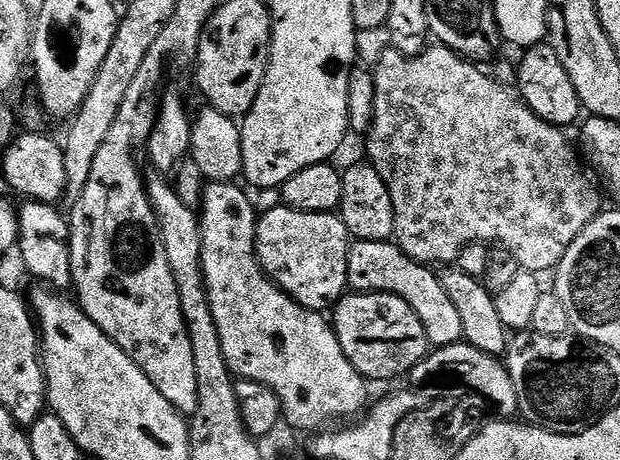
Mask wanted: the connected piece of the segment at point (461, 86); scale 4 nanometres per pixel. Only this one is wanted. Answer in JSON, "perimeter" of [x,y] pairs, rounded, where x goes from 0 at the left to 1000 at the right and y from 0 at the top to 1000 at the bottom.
{"perimeter":[[[702,96],[702,98],[697,98],[697,100],[695,100],[695,102],[694,102],[694,104],[690,104],[690,107],[685,107],[685,109],[681,109],[681,111],[679,111],[679,113],[677,113],[677,117],[666,117],[666,120],[660,120],[660,117],[650,117],[650,115],[648,115],[648,113],[645,113],[645,109],[640,109],[640,107],[635,107],[635,104],[632,104],[632,107],[627,107],[627,109],[623,109],[623,113],[621,113],[621,115],[619,115],[619,117],[618,117],[618,120],[616,120],[616,122],[615,122],[615,130],[613,130],[613,133],[611,133],[611,135],[610,135],[610,139],[606,139],[606,143],[605,143],[605,146],[603,146],[603,148],[602,148],[602,159],[603,159],[603,165],[605,165],[605,187],[606,187],[606,200],[605,200],[605,207],[603,207],[603,209],[602,209],[602,261],[600,261],[600,263],[598,263],[598,278],[597,278],[597,283],[594,283],[594,285],[592,285],[592,289],[590,289],[590,293],[589,293],[589,307],[592,307],[592,335],[594,335],[594,339],[592,339],[592,337],[590,337],[590,341],[592,341],[592,343],[594,343],[594,346],[595,346],[595,352],[597,352],[597,359],[600,359],[600,361],[605,361],[605,363],[606,363],[606,365],[608,365],[608,374],[615,374],[615,391],[621,391],[621,409],[627,409],[627,435],[634,435],[634,470],[635,470],[635,472],[637,472],[637,513],[635,513],[635,520],[634,520],[634,524],[635,524],[635,528],[637,528],[637,533],[639,533],[639,535],[644,535],[644,537],[647,537],[647,539],[648,539],[648,541],[650,541],[650,546],[653,546],[653,548],[655,548],[655,552],[656,552],[656,554],[660,554],[660,557],[661,557],[661,559],[663,559],[663,561],[665,561],[665,563],[666,563],[666,565],[673,565],[673,567],[674,567],[674,570],[679,570],[679,572],[684,572],[684,574],[703,574],[703,572],[702,572],[702,570],[708,570],[708,572],[706,572],[706,574],[734,574],[734,572],[739,572],[739,565],[740,565],[740,552],[742,552],[742,550],[744,550],[744,548],[745,548],[745,546],[747,546],[747,541],[750,541],[750,539],[752,539],[752,537],[753,537],[753,535],[755,535],[755,533],[756,533],[756,530],[763,530],[763,528],[765,528],[765,526],[777,526],[777,528],[781,528],[781,530],[797,530],[797,533],[798,533],[798,535],[813,535],[813,537],[815,537],[815,541],[818,541],[818,543],[819,543],[819,546],[821,546],[821,548],[827,548],[827,557],[831,557],[831,559],[832,559],[832,561],[834,561],[834,565],[835,565],[835,567],[837,567],[837,576],[839,576],[839,580],[842,580],[842,585],[844,585],[844,587],[845,587],[845,589],[850,589],[850,591],[871,591],[871,589],[869,589],[869,587],[882,587],[882,591],[889,591],[889,589],[894,589],[894,585],[895,585],[895,580],[897,580],[897,578],[900,578],[900,574],[902,574],[902,567],[905,567],[905,565],[906,565],[906,561],[908,561],[908,559],[910,559],[910,557],[911,557],[911,548],[913,548],[913,546],[915,546],[915,541],[916,541],[916,539],[918,539],[918,530],[924,530],[924,522],[931,522],[931,513],[932,513],[932,511],[934,511],[934,507],[935,507],[935,504],[939,504],[939,500],[942,500],[942,496],[945,496],[945,491],[947,491],[947,489],[950,489],[950,487],[952,487],[952,485],[953,485],[953,480],[956,480],[956,476],[960,476],[960,470],[961,470],[961,465],[965,465],[965,463],[968,463],[968,457],[969,457],[969,446],[968,446],[968,448],[966,448],[966,422],[965,422],[965,417],[963,417],[963,415],[960,415],[960,413],[958,413],[958,409],[956,409],[956,407],[953,407],[953,396],[952,396],[952,391],[950,391],[950,389],[947,389],[947,378],[945,378],[945,374],[944,374],[944,372],[940,372],[940,361],[942,361],[942,354],[940,354],[940,352],[939,352],[939,350],[937,350],[937,343],[935,343],[935,337],[934,337],[934,335],[932,335],[932,333],[931,333],[931,326],[929,326],[929,335],[931,335],[931,337],[927,337],[927,326],[926,326],[926,322],[924,322],[924,320],[921,320],[921,309],[919,309],[919,304],[918,304],[918,302],[915,302],[915,300],[913,300],[913,296],[911,296],[911,293],[908,293],[908,291],[913,291],[913,289],[910,289],[910,285],[908,285],[908,283],[906,283],[906,280],[903,280],[903,276],[900,276],[900,274],[887,274],[887,270],[885,270],[885,267],[882,267],[882,265],[881,265],[881,263],[879,263],[879,261],[873,261],[873,259],[871,259],[871,257],[869,257],[869,254],[866,254],[866,252],[865,252],[865,250],[863,250],[863,248],[861,248],[861,243],[860,243],[860,241],[858,241],[858,239],[855,239],[855,235],[853,235],[853,233],[852,233],[852,230],[848,230],[848,228],[847,228],[847,224],[844,224],[844,217],[842,217],[842,213],[839,213],[839,211],[837,211],[837,207],[835,207],[835,202],[832,202],[832,198],[831,198],[831,196],[829,196],[829,193],[826,193],[826,189],[824,189],[824,187],[823,187],[823,191],[824,191],[824,196],[823,196],[823,191],[821,191],[821,189],[818,189],[818,187],[810,187],[810,183],[808,183],[808,180],[805,180],[805,178],[803,178],[803,174],[802,174],[802,172],[798,172],[798,170],[790,170],[790,165],[789,165],[789,163],[785,163],[785,161],[784,161],[784,157],[782,157],[782,154],[779,154],[779,148],[774,148],[774,146],[773,146],[773,143],[771,143],[771,141],[768,141],[768,137],[765,137],[765,135],[761,135],[761,133],[758,133],[758,130],[755,130],[755,128],[750,128],[750,126],[745,126],[745,124],[744,124],[744,120],[740,120],[740,117],[735,117],[735,115],[734,115],[734,111],[732,111],[732,109],[726,109],[726,107],[724,107],[724,102],[721,102],[721,100],[710,100],[710,98],[706,98],[706,96]]]}

